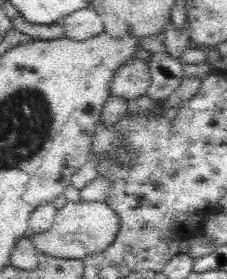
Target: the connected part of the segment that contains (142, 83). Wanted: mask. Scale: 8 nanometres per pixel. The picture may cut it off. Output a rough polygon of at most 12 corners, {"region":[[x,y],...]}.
{"region":[[129,60],[117,69],[110,96],[137,99],[152,77],[148,61]]}

